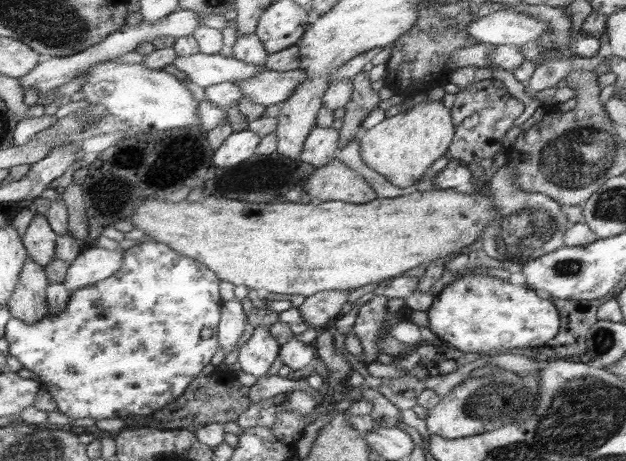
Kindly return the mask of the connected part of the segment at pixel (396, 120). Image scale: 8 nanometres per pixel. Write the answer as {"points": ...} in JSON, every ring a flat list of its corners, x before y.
{"points":[[446,100,420,103,404,113,388,117,364,133,359,141,362,161,398,187,411,190,412,186,430,171,432,164,448,151,452,137,456,137,452,110]]}

